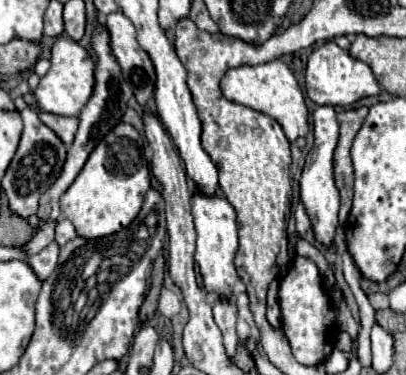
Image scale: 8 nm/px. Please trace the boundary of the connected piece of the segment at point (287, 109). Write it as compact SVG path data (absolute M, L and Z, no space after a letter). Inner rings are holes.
M275 59L275 61L263 63L263 65L255 65L255 67L243 65L243 67L229 69L225 73L225 77L221 79L221 89L229 101L251 107L255 111L261 111L261 113L273 117L283 127L283 131L291 143L309 133L309 111L305 105L303 91L299 87L293 71L287 65L283 65L283 61Z

